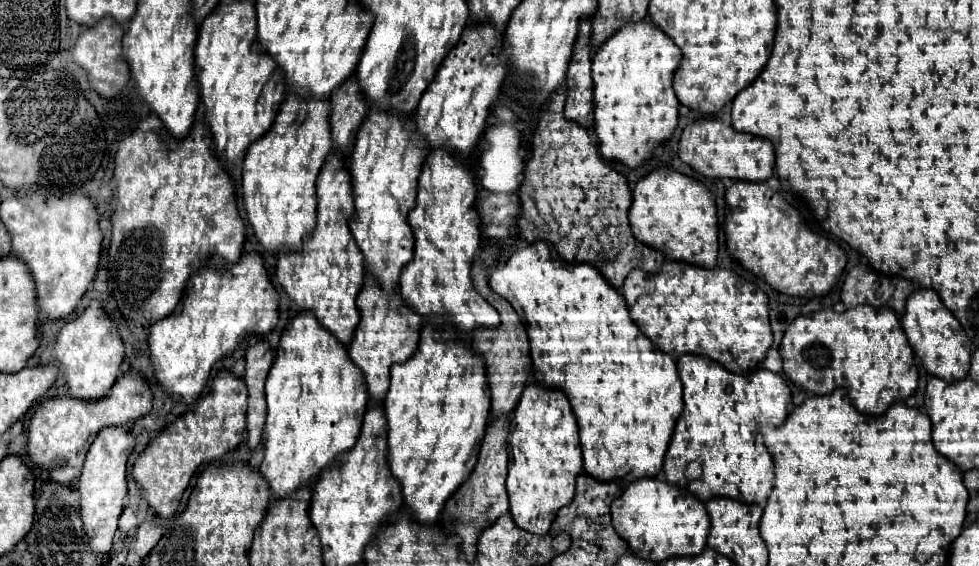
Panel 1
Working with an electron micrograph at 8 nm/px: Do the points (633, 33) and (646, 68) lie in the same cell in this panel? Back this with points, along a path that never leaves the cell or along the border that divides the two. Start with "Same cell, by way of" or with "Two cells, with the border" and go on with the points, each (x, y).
Same cell, by way of (645, 68)

